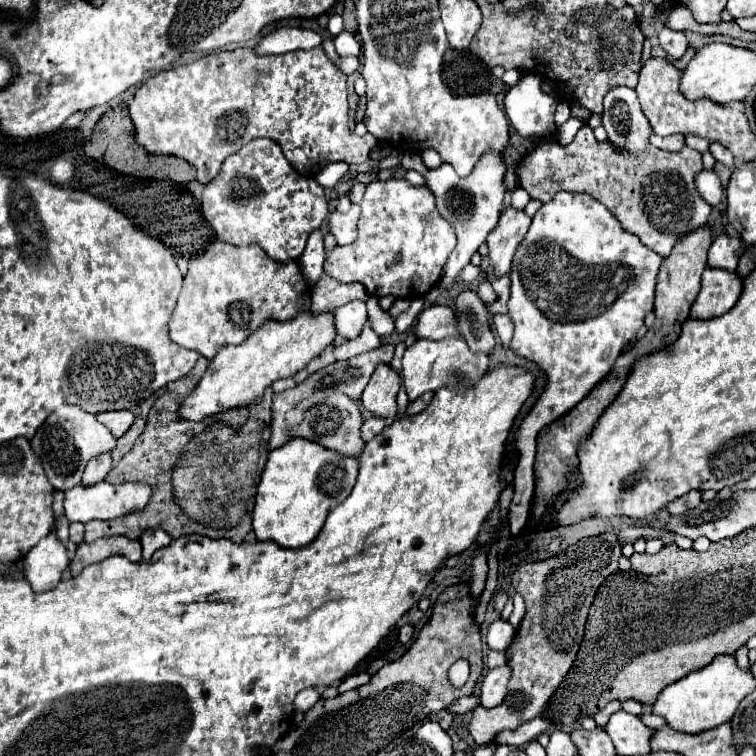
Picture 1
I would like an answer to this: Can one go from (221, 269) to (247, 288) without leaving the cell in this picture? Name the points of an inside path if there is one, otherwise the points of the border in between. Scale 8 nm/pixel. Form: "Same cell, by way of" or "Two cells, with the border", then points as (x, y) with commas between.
Same cell, by way of (233, 277)

